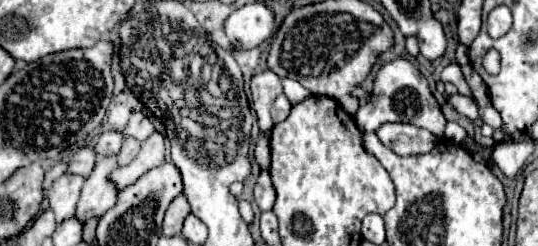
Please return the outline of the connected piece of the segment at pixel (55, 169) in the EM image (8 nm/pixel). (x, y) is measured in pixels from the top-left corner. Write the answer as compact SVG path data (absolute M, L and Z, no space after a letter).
M57 162L57 164L53 164L53 166L51 166L51 170L49 170L49 172L47 172L47 176L45 176L43 190L47 190L55 178L59 178L61 174L65 174L65 170L67 170L67 162Z

